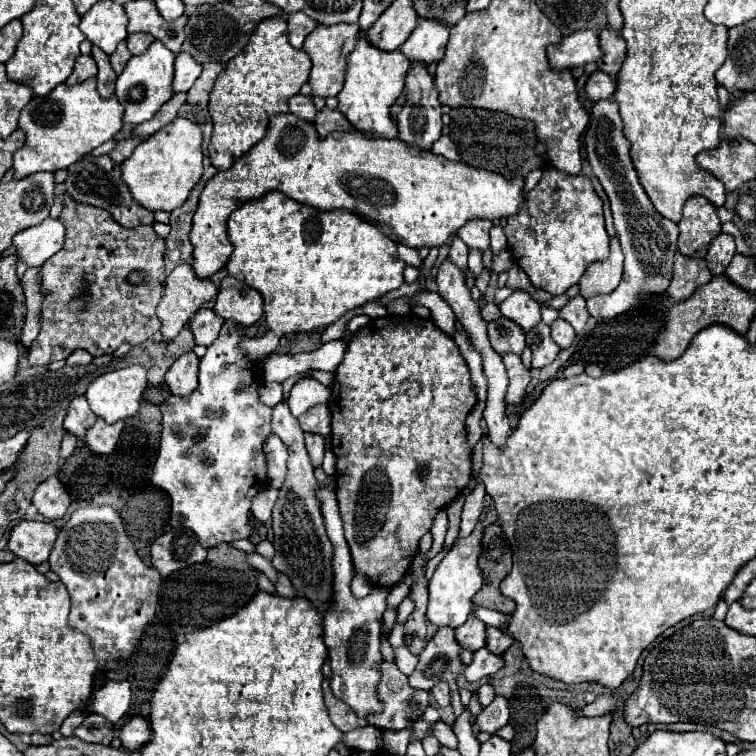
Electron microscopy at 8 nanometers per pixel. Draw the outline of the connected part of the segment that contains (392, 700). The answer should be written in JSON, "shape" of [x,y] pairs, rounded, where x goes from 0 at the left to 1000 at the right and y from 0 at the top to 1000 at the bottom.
{"shape":[[[504,872],[504,898],[499,903],[499,922],[507,930],[501,943],[488,943],[488,959],[504,967],[530,967],[544,954],[554,951],[565,938],[565,914],[546,911],[538,896],[515,874]]]}

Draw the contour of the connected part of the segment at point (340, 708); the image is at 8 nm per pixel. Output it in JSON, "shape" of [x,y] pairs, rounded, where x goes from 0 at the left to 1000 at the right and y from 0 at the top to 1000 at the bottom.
{"shape":[[[430,896],[427,901],[427,917],[430,917],[430,930],[433,930],[433,940],[435,940],[435,948],[440,954],[440,959],[451,967],[451,970],[459,970],[464,964],[472,962],[472,946],[467,943],[467,938],[446,925],[440,917],[438,917],[438,909],[435,909],[435,898]]]}

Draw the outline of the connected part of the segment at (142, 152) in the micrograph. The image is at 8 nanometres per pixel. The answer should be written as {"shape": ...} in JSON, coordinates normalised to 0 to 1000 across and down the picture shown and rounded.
{"shape":[[[234,155],[218,171],[202,176],[194,187],[189,187],[171,210],[163,213],[163,239],[171,245],[176,263],[187,269],[197,279],[221,279],[239,274],[253,250],[269,231],[269,173],[263,165],[255,165],[250,157]]]}

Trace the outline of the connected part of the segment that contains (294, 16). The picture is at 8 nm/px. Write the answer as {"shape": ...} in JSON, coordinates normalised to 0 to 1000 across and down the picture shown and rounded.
{"shape":[[[385,17],[380,20],[380,33],[382,33],[382,57],[390,62],[390,65],[398,65],[401,62],[401,54],[403,49],[419,36],[419,28],[414,28],[411,22],[406,22],[403,17]]]}

